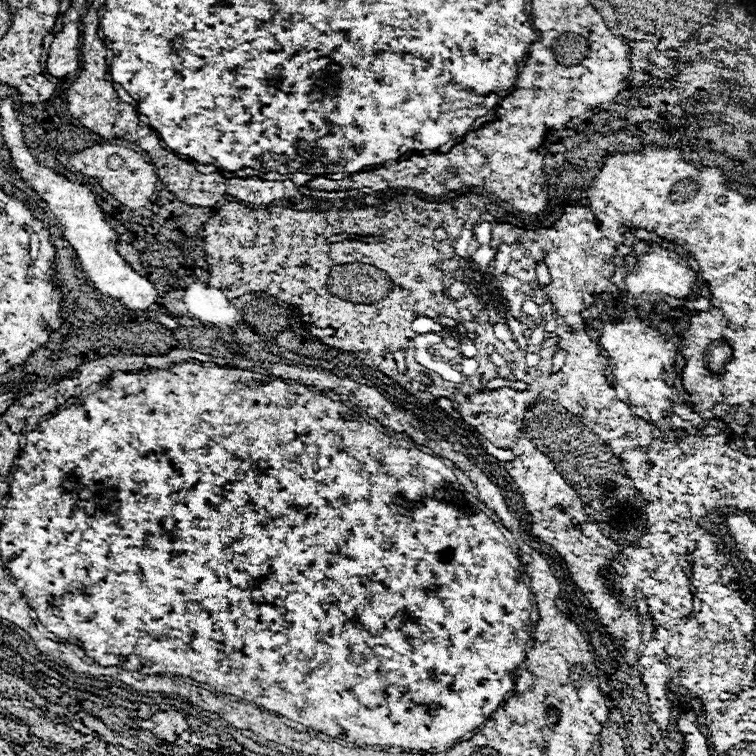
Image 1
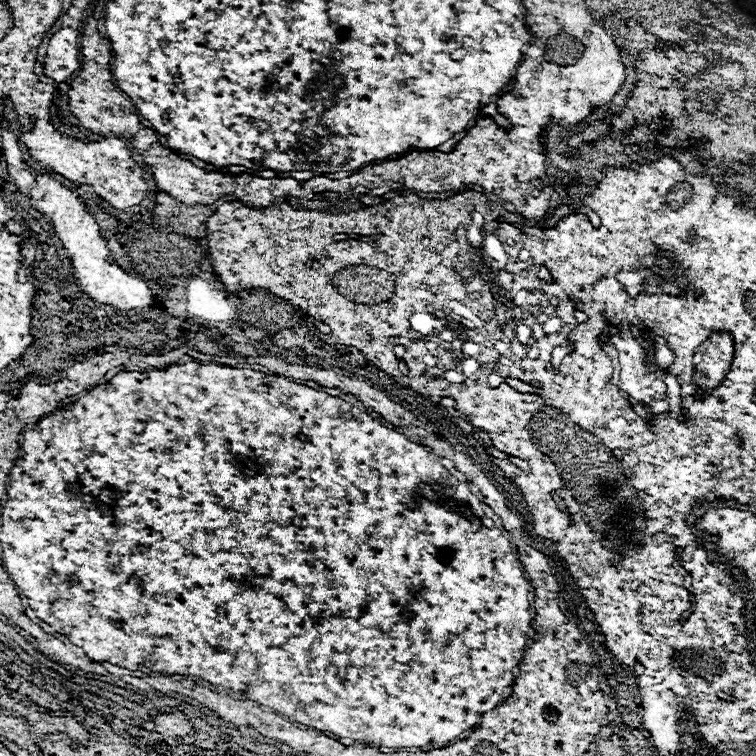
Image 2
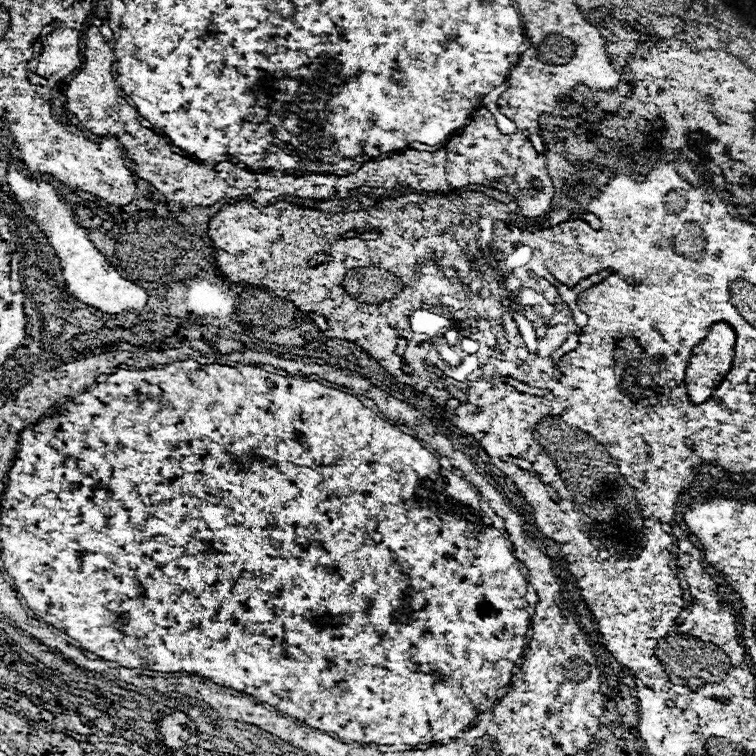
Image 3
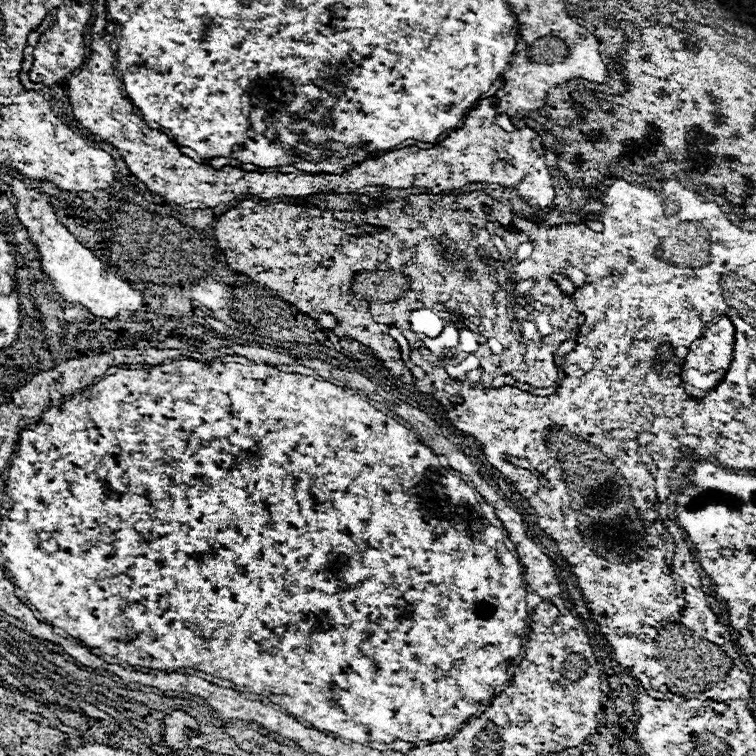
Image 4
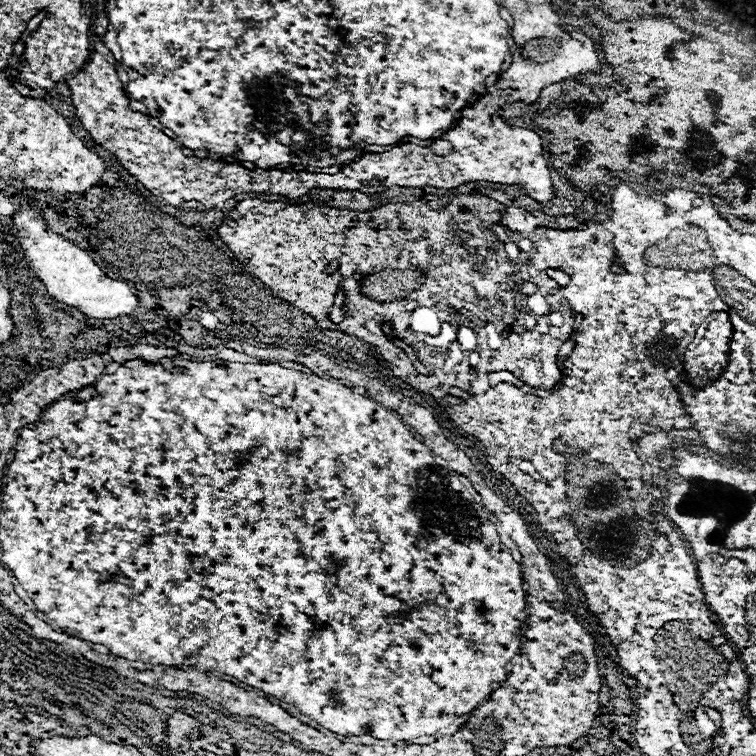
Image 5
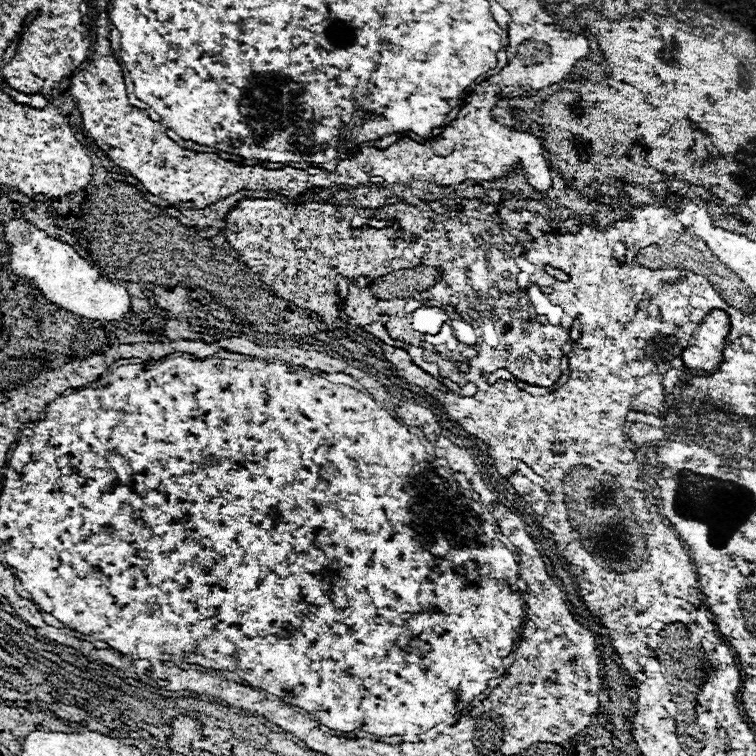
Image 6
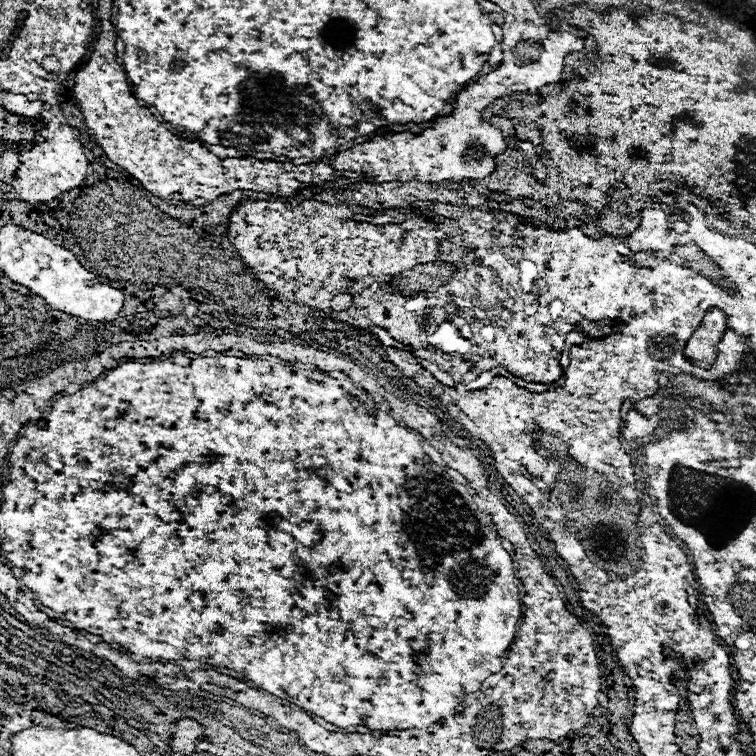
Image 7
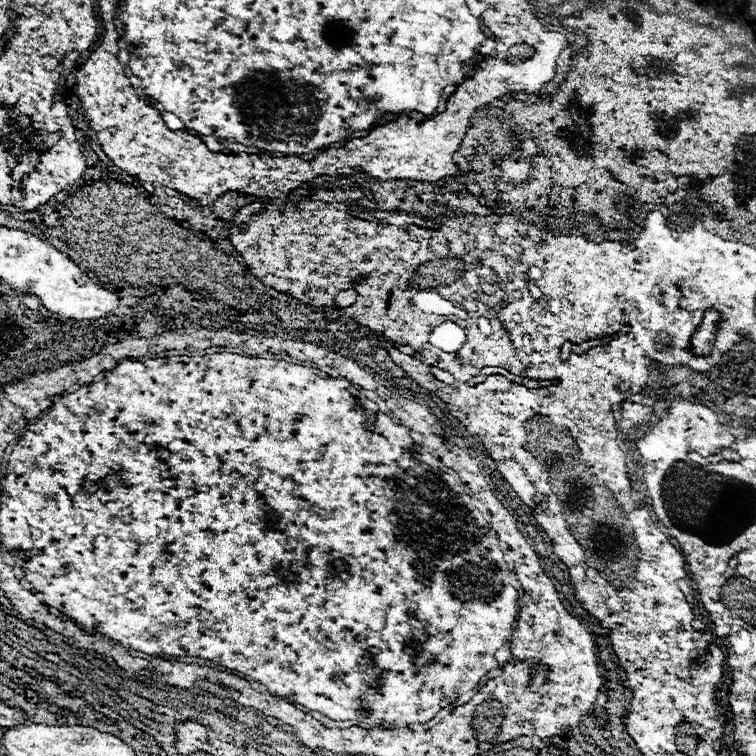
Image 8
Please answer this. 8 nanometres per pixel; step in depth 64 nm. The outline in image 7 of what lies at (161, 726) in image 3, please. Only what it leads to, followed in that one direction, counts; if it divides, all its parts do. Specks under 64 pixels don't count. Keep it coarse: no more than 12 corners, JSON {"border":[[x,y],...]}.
{"border":[[182,718],[170,746],[188,755],[204,738],[204,726]]}

